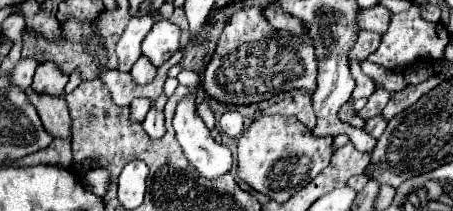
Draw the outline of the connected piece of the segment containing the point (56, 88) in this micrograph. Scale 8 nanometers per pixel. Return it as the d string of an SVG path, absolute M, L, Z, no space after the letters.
M40 64L32 82L32 88L42 94L60 96L64 86L68 82L68 76L56 66L56 64Z

